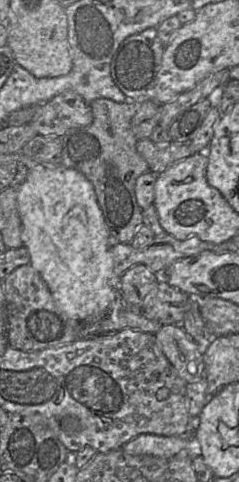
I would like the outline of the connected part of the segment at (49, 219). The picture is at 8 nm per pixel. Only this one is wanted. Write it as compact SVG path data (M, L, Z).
M36 165L30 168L19 184L17 196L17 208L21 220L21 239L24 247L30 254L30 264L40 274L46 282L55 305L68 317L80 322L98 322L105 317L114 307L114 302L121 299L119 291L119 282L121 277L117 277L114 273L113 257L111 248L108 245L109 231L105 223L102 211L97 202L96 194L92 183L79 171L59 165L57 167L47 167Z

